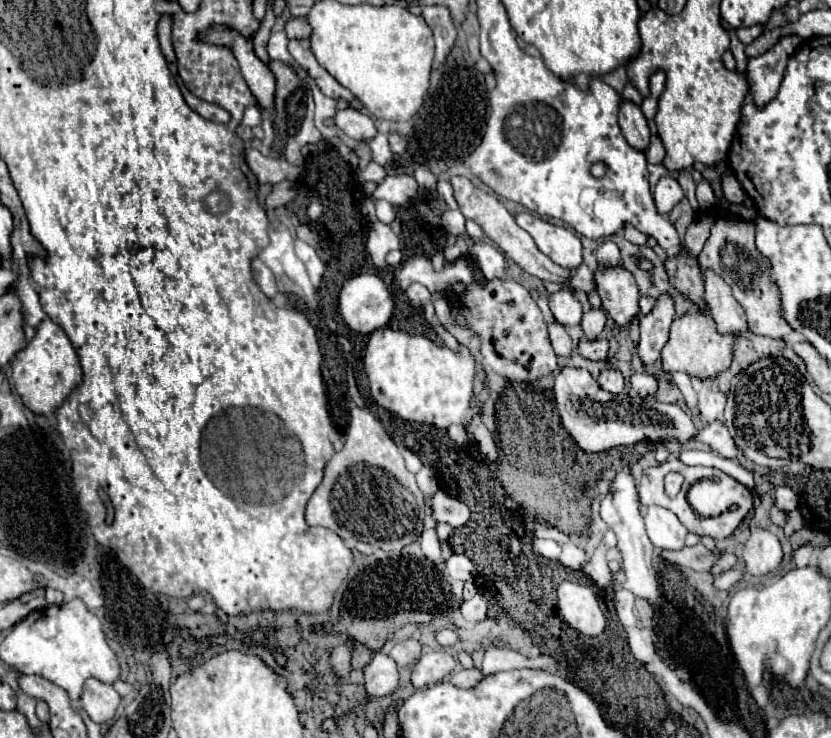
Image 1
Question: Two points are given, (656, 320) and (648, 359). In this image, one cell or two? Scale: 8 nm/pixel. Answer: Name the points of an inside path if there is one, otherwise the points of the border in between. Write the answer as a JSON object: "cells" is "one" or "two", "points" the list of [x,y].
{"cells":"one","points":[[648,326]]}

